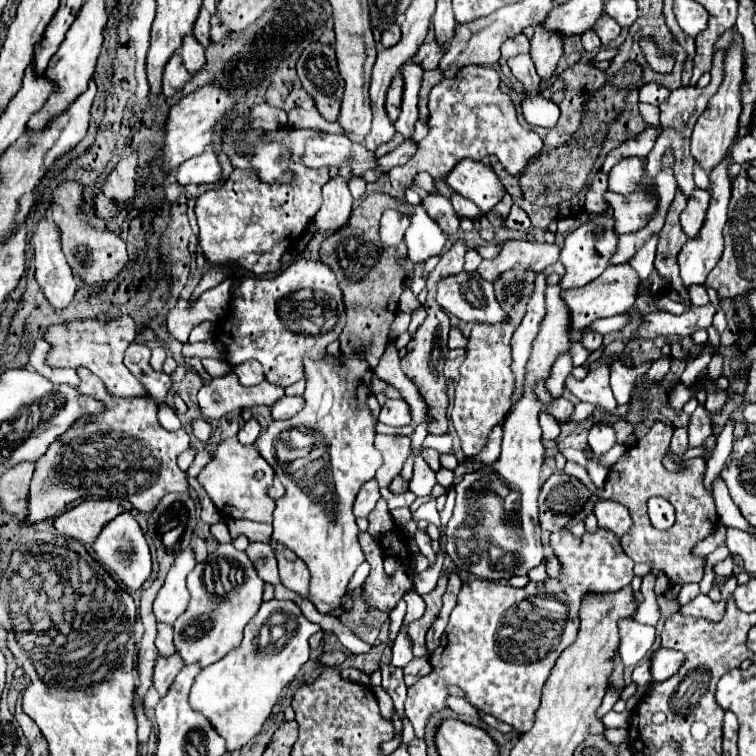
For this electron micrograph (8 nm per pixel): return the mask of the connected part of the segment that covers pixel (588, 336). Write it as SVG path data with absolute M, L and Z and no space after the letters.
M583 330L581 344L583 344L589 352L595 352L595 350L597 350L597 348L601 348L603 344L603 334L593 332L593 330Z

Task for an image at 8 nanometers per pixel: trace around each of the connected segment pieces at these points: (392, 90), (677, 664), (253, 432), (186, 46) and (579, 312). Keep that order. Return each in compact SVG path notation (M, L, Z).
M397 74L387 90L387 102L385 102L391 122L395 122L401 112L401 86L403 86L403 80L401 80L401 74Z
M659 648L653 658L651 658L651 674L655 682L665 682L665 678L671 678L677 674L677 670L683 666L685 656L681 652L669 650L669 648Z
M251 418L251 420L245 422L245 426L239 430L237 440L239 440L243 446L251 446L251 444L255 444L255 440L257 440L257 436L259 436L259 430L261 430L259 422L257 422L255 418Z
M185 36L181 46L181 56L183 56L183 66L187 68L189 74L197 74L207 62L205 48L193 36Z
M625 262L625 264L617 264L617 266L611 264L605 270L605 274L601 274L599 278L589 282L589 286L583 286L583 288L577 288L577 290L563 290L561 296L571 310L571 328L583 330L597 318L629 314L631 308L635 306L639 284L641 284L641 278L637 278L635 270Z

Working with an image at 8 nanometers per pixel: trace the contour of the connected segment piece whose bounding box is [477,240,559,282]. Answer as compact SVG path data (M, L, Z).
M509 240L507 244L503 244L501 252L491 258L491 260L483 260L477 268L477 272L481 274L481 278L495 282L497 278L501 278L503 272L511 270L513 266L521 264L527 270L535 270L535 272L543 272L545 268L553 266L559 258L559 246L557 244L533 244L533 242L525 242L525 240Z

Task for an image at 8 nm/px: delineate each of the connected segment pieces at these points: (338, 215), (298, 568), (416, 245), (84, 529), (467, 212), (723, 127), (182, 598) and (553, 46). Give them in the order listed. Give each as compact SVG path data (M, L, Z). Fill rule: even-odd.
M349 166L339 170L339 178L329 180L323 186L323 204L315 216L317 230L313 230L313 236L327 238L329 234L335 234L337 230L341 230L345 222L349 222L353 198L347 188L347 180L349 180Z
M283 544L277 546L277 562L279 562L279 578L285 588L297 592L301 598L309 596L309 572L305 562L301 562L293 552L289 552Z
M396 198L409 210L409 228L405 230L405 244L409 250L409 260L419 262L429 256L439 256L447 244L445 232L429 218L421 204L409 204L405 198Z
M87 500L57 516L53 524L61 536L91 546L103 526L123 510L125 508L115 500Z
M453 194L453 196L451 196L451 204L453 204L455 212L461 214L461 218L463 218L463 216L465 216L465 218L481 218L481 210L479 210L473 202L469 202L467 198L463 198L463 196L459 196L459 194Z
M731 46L727 50L727 56L725 56L725 80L723 80L721 88L717 90L717 94L709 100L707 110L701 114L701 118L697 120L697 124L693 128L691 154L693 154L695 162L705 172L713 170L713 166L717 166L717 162L721 162L721 158L727 156L729 146L737 138L737 122L739 122L739 114L741 114L741 104L739 104L739 82L741 82L741 78L743 78L741 48Z
M191 546L181 550L179 556L175 558L171 570L167 572L165 584L159 590L153 604L153 612L159 622L173 624L185 612L185 606L189 604L189 590L187 590L185 578L193 570L195 564L197 560Z
M535 26L535 34L531 38L531 58L535 62L537 74L543 80L549 80L557 68L559 58L563 56L565 38L561 34L553 34L553 30L545 30L545 26Z

